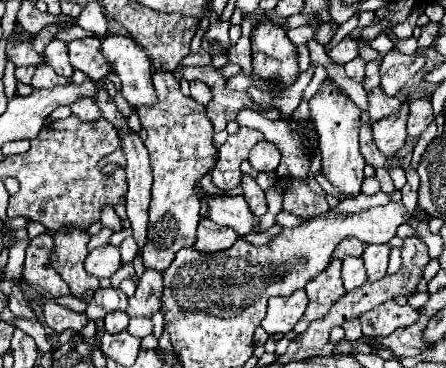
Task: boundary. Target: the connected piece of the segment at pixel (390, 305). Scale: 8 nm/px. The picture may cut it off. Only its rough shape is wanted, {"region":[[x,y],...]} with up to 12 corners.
{"region":[[394,300],[358,316],[364,336],[414,324],[418,310]]}

